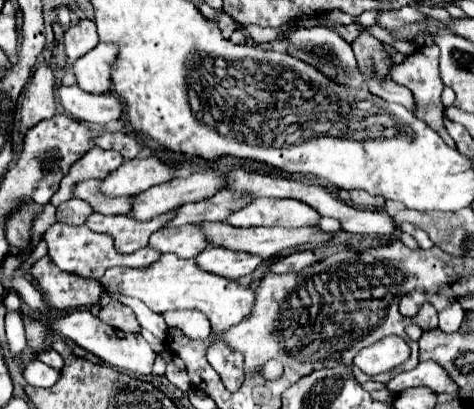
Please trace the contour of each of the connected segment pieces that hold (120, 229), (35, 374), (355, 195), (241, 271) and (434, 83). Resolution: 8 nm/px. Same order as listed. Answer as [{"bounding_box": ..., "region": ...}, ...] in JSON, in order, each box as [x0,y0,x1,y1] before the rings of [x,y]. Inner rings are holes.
[{"bounding_box":[86,211,176,253],"region":[[[168,211],[148,221],[138,221],[132,215],[102,215],[92,213],[86,225],[96,233],[108,233],[114,237],[114,247],[118,253],[134,253],[148,245],[152,233],[162,229],[170,219],[174,219],[176,211]]]},{"bounding_box":[24,359,60,387],"region":[[[38,359],[30,361],[24,367],[24,379],[28,385],[34,385],[34,387],[52,387],[58,381],[58,375],[60,375],[60,371],[52,369],[50,365],[46,365]]]},{"bounding_box":[348,191,382,209],"region":[[[348,191],[348,197],[352,199],[352,203],[356,203],[356,205],[360,205],[360,207],[378,207],[378,209],[382,209],[382,203],[380,203],[380,199],[376,199],[376,197],[372,197],[370,193],[366,193],[366,191]]]},{"bounding_box":[196,247,264,277],"region":[[[208,247],[196,257],[198,265],[208,269],[210,273],[216,273],[220,277],[244,277],[250,275],[264,259],[258,255],[242,253],[242,251],[230,251],[222,247]]]},{"bounding_box":[390,45,454,147],"region":[[[432,45],[432,47],[420,47],[416,49],[412,55],[406,57],[404,63],[400,65],[392,65],[390,69],[390,79],[408,87],[414,95],[414,115],[422,121],[426,121],[450,147],[454,147],[454,139],[448,135],[446,127],[444,127],[444,119],[442,119],[442,113],[444,113],[444,105],[440,101],[440,93],[444,89],[442,81],[440,81],[440,71],[438,71],[438,47]]]}]

